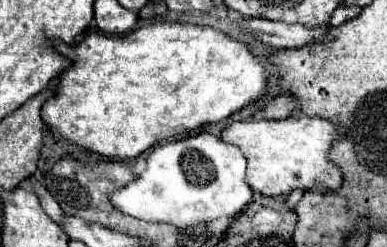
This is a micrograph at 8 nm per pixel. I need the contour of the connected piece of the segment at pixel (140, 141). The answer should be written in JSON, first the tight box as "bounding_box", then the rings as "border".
{"bounding_box":[42,21,268,159],"border":[[[154,21],[130,31],[126,37],[88,33],[76,45],[54,41],[54,47],[62,51],[72,65],[52,83],[54,97],[44,101],[42,121],[46,121],[56,137],[106,159],[134,159],[154,143],[194,133],[194,129],[206,123],[218,123],[266,93],[268,79],[260,61],[244,43],[212,27]]]}

